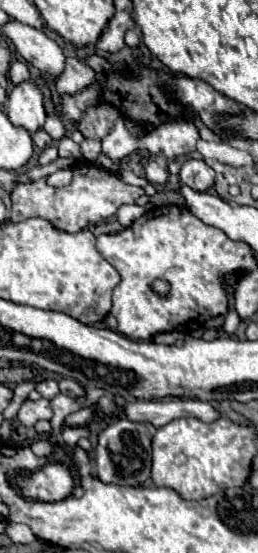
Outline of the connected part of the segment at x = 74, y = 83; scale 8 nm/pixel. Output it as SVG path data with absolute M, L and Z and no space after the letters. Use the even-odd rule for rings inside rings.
M78 58L66 60L66 72L56 78L56 88L64 94L78 94L96 84L96 72Z

